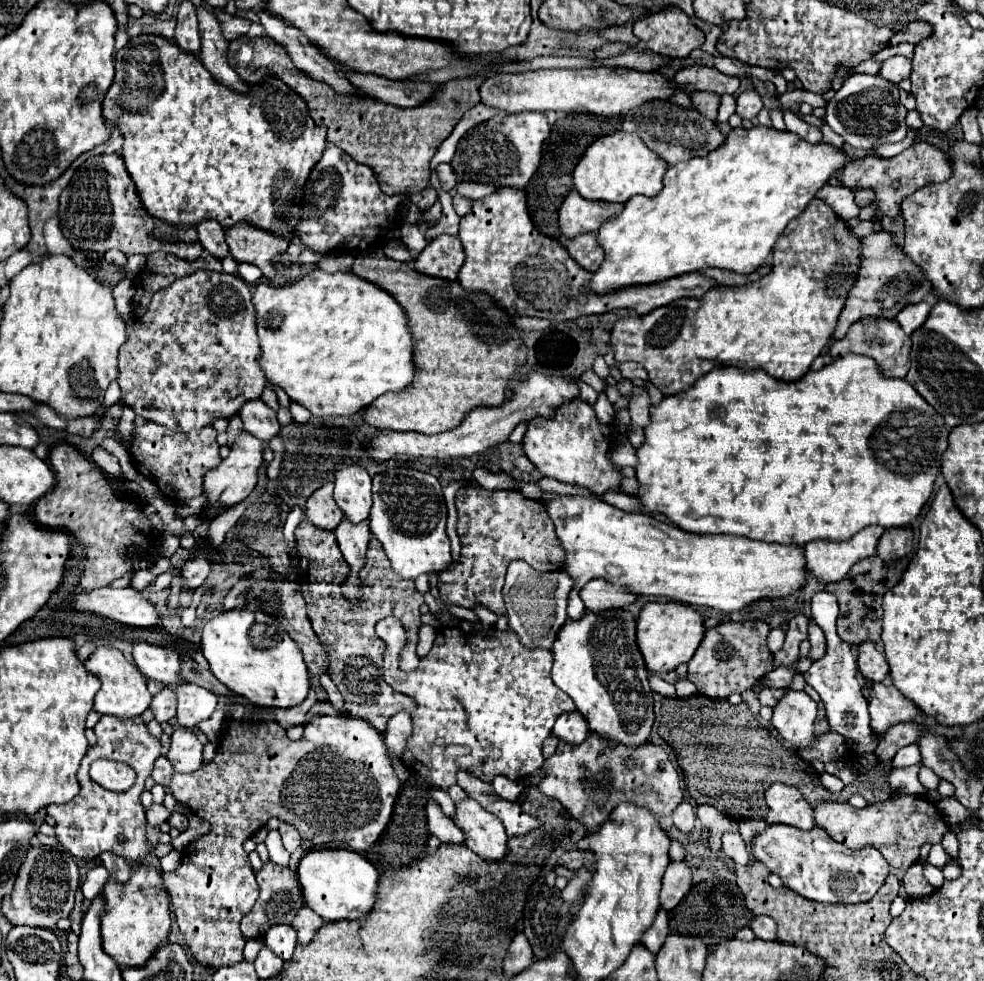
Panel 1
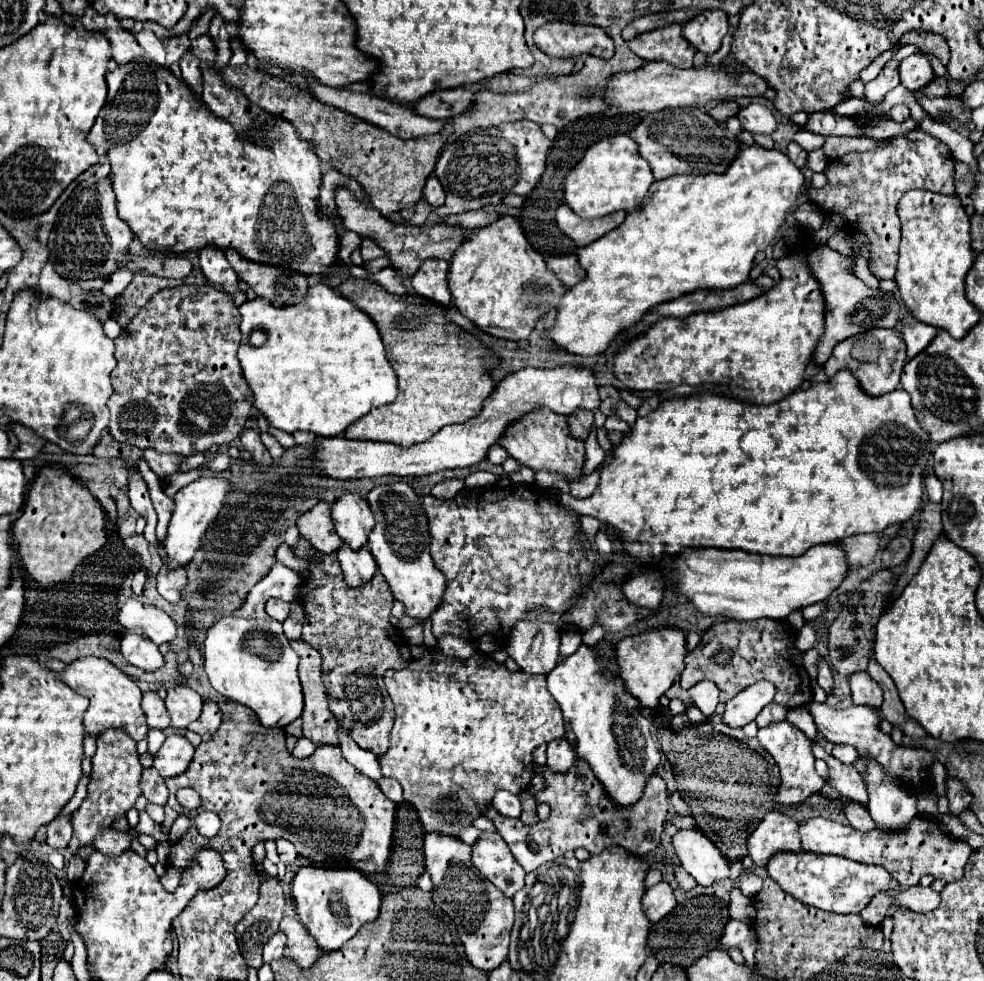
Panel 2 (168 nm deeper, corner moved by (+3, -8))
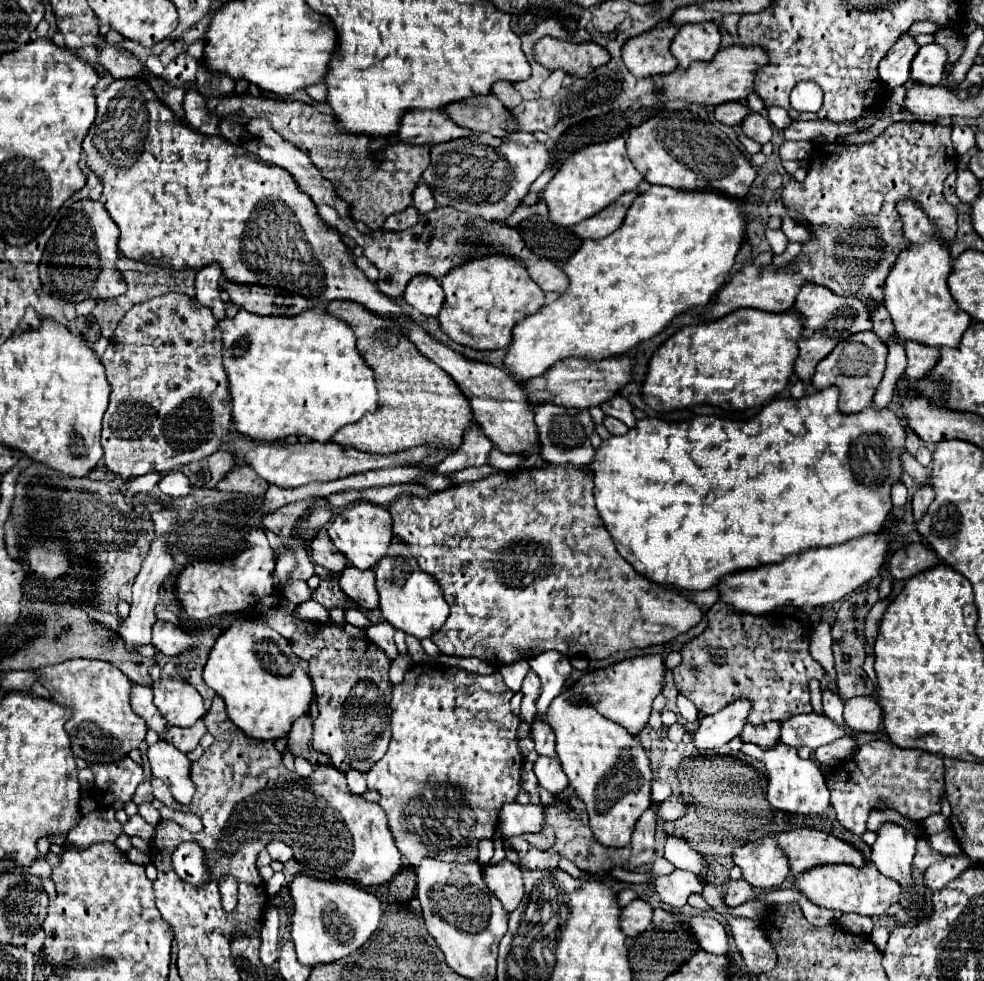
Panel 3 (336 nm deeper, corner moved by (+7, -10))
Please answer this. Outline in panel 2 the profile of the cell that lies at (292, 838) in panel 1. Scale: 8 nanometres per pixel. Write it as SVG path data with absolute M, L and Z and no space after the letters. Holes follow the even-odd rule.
M279 838L279 840L277 840L277 852L279 852L281 862L291 862L291 860L297 858L295 846L293 846L289 840L285 840L285 838Z

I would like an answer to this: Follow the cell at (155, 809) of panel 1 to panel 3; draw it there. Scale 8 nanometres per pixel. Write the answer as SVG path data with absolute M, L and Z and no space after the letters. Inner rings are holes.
M141 804L141 806L139 806L139 816L141 816L145 822L153 824L153 826L157 826L157 822L161 820L159 810L157 810L153 804Z

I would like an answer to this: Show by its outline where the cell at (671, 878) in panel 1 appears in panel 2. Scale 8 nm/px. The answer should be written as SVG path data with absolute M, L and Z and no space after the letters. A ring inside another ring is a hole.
M659 882L651 888L647 888L647 892L643 896L643 910L651 922L659 922L675 906L677 906L677 900L675 900L675 894L673 894L673 888L669 886L669 882Z

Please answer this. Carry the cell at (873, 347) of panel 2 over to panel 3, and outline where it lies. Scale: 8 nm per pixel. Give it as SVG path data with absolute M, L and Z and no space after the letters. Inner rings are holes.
M859 332L847 338L845 342L839 342L835 350L817 364L817 370L811 382L817 390L837 386L839 388L839 410L843 414L855 414L871 406L873 394L885 372L885 360L887 360L887 346L879 340L879 336L875 332Z

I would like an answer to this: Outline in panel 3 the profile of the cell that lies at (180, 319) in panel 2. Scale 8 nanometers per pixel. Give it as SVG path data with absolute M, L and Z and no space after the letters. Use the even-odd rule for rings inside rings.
M185 294L165 296L135 304L119 322L101 362L111 384L111 402L103 416L101 446L105 450L101 466L121 478L137 478L149 472L167 474L183 464L211 456L229 438L231 410L227 374L221 362L221 334L213 312L195 302L187 304Z

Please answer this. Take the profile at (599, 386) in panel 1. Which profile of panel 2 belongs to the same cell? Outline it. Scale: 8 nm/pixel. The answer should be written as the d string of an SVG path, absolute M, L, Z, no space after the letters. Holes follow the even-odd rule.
M599 386L599 394L601 394L601 406L599 406L599 410L601 410L605 416L611 416L611 412L613 412L613 414L617 414L619 418L623 418L629 426L635 424L635 420L637 420L637 410L631 408L631 406L619 396L617 388L613 388L613 386Z

